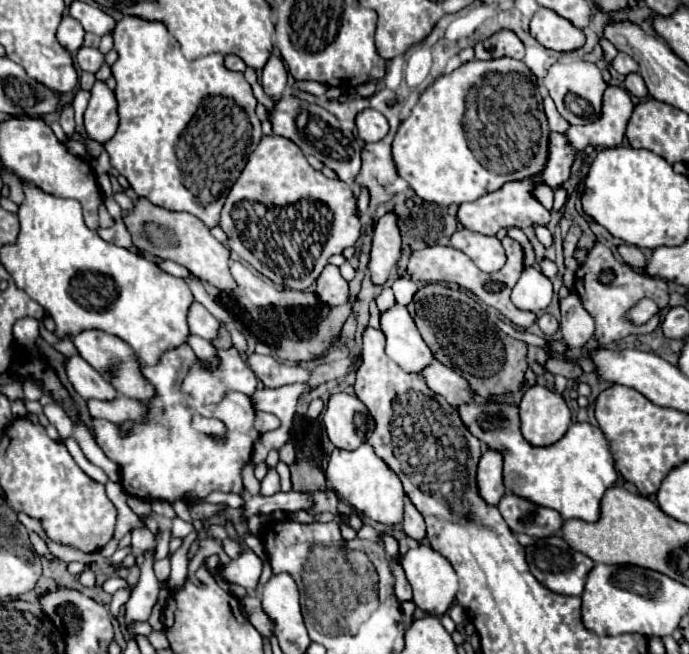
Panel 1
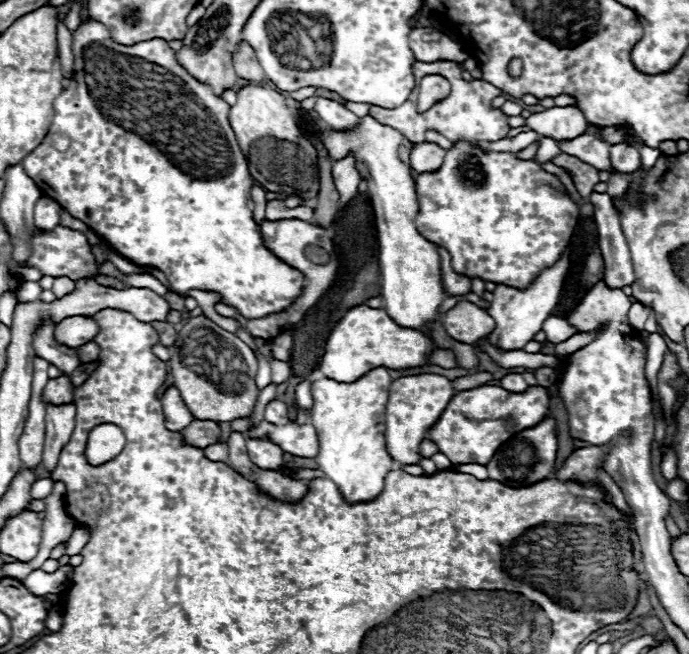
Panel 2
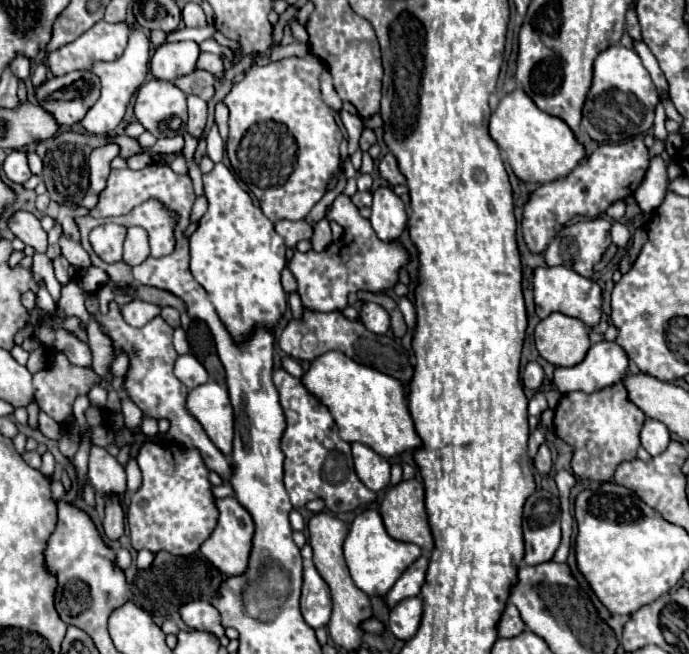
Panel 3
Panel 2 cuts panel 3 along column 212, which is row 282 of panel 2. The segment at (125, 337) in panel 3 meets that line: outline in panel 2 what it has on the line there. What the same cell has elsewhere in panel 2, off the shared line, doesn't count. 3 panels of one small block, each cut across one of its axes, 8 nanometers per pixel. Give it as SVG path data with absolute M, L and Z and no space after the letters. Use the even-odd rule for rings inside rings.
M438 248L438 252L440 252L440 262L442 262L442 282L444 282L448 296L468 294L472 290L470 278L452 270L452 256L446 248Z

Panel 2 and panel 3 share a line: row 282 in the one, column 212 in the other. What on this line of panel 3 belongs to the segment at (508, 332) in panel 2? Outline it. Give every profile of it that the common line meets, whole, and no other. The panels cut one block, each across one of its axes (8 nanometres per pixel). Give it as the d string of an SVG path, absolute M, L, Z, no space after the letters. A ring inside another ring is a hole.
M234 496L226 498L216 498L216 508L218 508L218 524L214 532L202 542L200 552L226 576L236 576L242 574L248 566L248 556L252 548L252 536L254 536L254 522L252 516L238 504Z

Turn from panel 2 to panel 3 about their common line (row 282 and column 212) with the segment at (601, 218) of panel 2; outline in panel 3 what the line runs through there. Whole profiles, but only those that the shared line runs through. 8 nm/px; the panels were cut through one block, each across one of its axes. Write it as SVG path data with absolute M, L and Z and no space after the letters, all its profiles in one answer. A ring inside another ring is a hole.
M198 600L198 602L184 604L180 608L180 618L190 628L208 630L208 632L214 632L216 636L224 634L224 628L220 624L220 614L218 614L218 610L210 602Z

